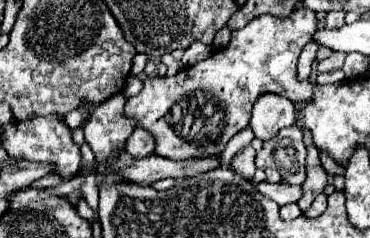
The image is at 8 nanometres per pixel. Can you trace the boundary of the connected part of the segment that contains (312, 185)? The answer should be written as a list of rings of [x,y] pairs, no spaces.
[[[303,128],[303,142],[307,146],[307,178],[305,182],[301,184],[301,190],[303,190],[303,196],[299,198],[297,206],[301,210],[307,210],[311,206],[311,202],[315,200],[317,194],[323,192],[323,188],[327,186],[327,172],[323,170],[321,166],[321,160],[319,160],[319,152],[313,144],[313,136],[309,134],[309,130]]]

